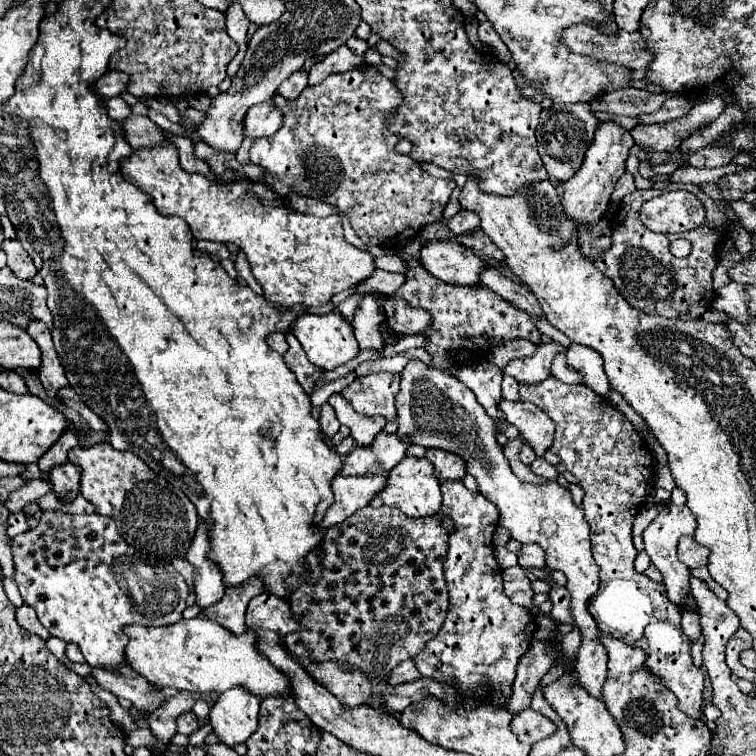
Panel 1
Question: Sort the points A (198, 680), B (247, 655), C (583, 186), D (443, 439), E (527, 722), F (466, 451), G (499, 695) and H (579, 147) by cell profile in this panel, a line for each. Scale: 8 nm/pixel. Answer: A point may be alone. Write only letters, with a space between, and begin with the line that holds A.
A B
C
D F
E
G
H

